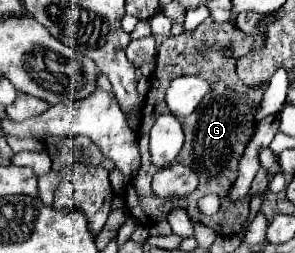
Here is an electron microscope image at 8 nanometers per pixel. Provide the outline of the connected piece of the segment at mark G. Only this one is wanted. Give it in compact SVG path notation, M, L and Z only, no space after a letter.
M206 18L196 30L184 32L184 34L180 34L180 36L170 36L170 38L166 38L166 40L162 42L158 54L156 54L156 70L154 70L154 74L152 74L152 78L150 78L152 84L150 84L150 90L148 90L148 94L146 94L146 98L144 98L144 106L142 106L142 116L144 116L146 122L150 122L152 116L156 116L156 114L166 114L166 112L168 112L168 106L166 106L166 100L164 100L166 88L170 86L170 82L172 82L174 78L178 78L178 76L182 76L182 74L194 74L194 76L200 76L200 78L204 78L204 80L210 80L210 82L216 84L216 88L214 88L212 94L206 96L204 104L202 104L192 116L182 118L184 146L182 146L180 154L176 156L176 162L190 166L190 168L200 176L198 188L196 188L192 194L184 196L184 198L162 200L162 198L158 198L158 196L152 192L152 188L146 186L146 182L144 182L144 186L140 186L140 184L142 184L140 178L130 180L130 188L132 188L130 192L134 192L134 194L126 194L124 208L126 208L128 216L134 218L134 220L136 220L138 224L142 224L142 226L150 226L150 224L162 222L162 220L168 218L168 214L170 214L172 210L182 208L182 210L186 210L186 214L190 216L192 222L200 222L200 224L212 228L216 234L230 236L230 234L240 234L240 232L242 232L242 226L244 226L244 222L246 222L246 218L248 218L250 196L246 196L244 200L240 200L240 202L236 202L236 204L232 204L232 202L228 202L228 200L222 200L222 202L220 202L220 210L218 210L214 216L204 216L204 214L200 214L200 212L196 210L196 202L198 202L202 196L206 196L206 194L210 194L210 192L214 192L214 194L218 194L218 196L228 194L230 186L234 184L234 180L236 180L236 176L238 176L238 160L240 160L244 148L248 146L248 142L250 142L250 138L252 138L252 134L254 134L254 112L256 112L256 108L258 108L258 104L260 104L260 98L262 98L262 94L264 94L264 90L266 90L266 86L262 86L262 90L246 90L246 86L242 86L242 80L240 80L238 74L236 74L236 58L234 58L234 60L226 60L226 58L220 54L222 42L230 42L230 44L234 42L236 50L246 50L246 40L242 38L242 32L240 32L236 26L232 26L232 22L216 24L212 18Z

